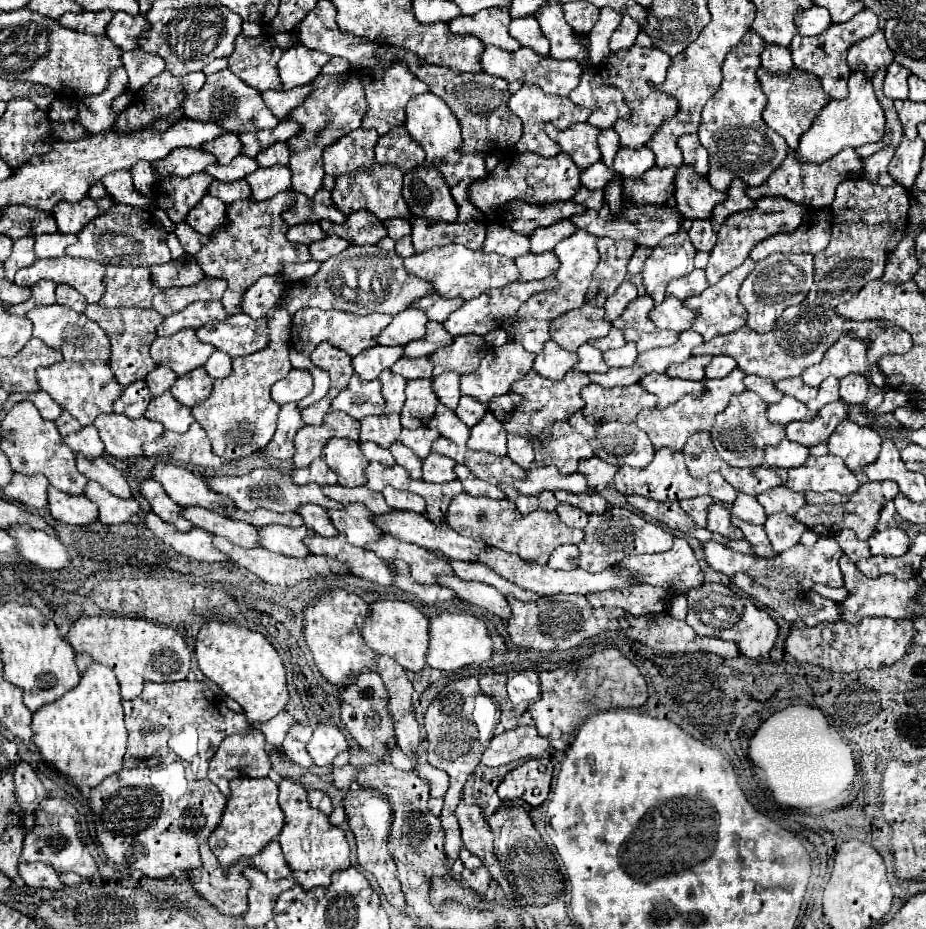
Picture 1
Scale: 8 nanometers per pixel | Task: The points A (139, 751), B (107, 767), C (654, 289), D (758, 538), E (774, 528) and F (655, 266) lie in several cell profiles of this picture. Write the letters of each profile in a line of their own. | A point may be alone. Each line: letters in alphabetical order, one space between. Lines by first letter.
A
B
C F
D
E

